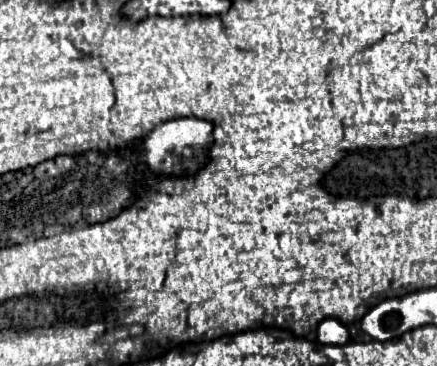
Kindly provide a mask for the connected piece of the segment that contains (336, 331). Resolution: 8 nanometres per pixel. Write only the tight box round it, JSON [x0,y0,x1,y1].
[317,319,349,345]

